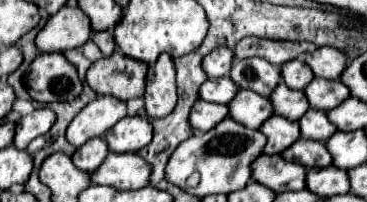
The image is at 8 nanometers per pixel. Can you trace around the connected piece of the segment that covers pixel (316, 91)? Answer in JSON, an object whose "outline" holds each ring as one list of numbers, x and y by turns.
{"outline":[[313,79,307,89,305,95,311,103,313,109,321,109,321,111,329,111,335,109,337,105,341,105,345,99,349,99,351,91,343,81,329,81,329,79]]}

